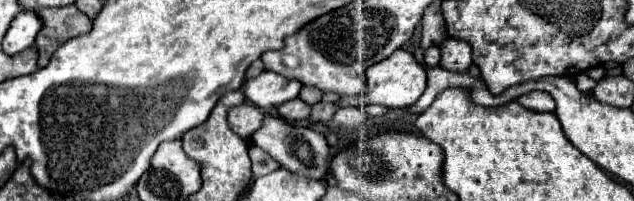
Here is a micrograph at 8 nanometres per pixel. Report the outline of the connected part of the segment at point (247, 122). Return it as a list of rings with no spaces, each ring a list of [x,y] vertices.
[[[244,102],[244,104],[238,104],[238,106],[230,108],[228,126],[234,134],[248,140],[262,126],[262,118],[264,118],[264,114],[254,104]]]

